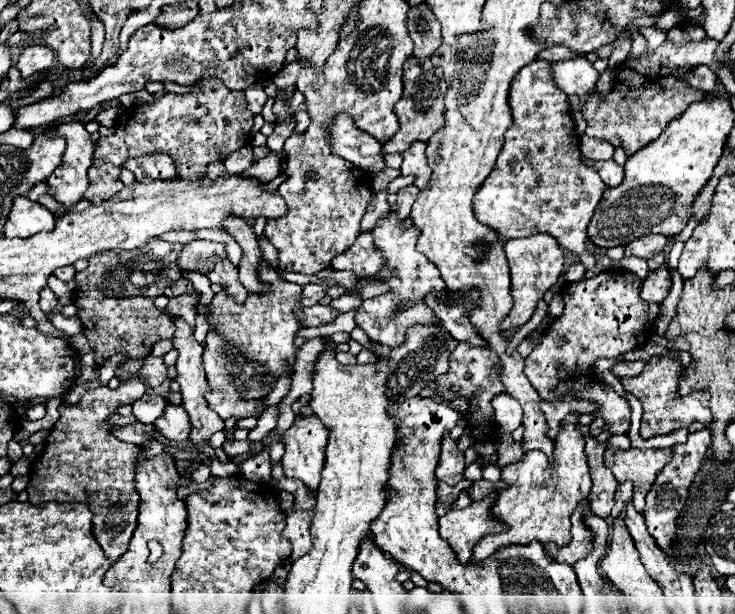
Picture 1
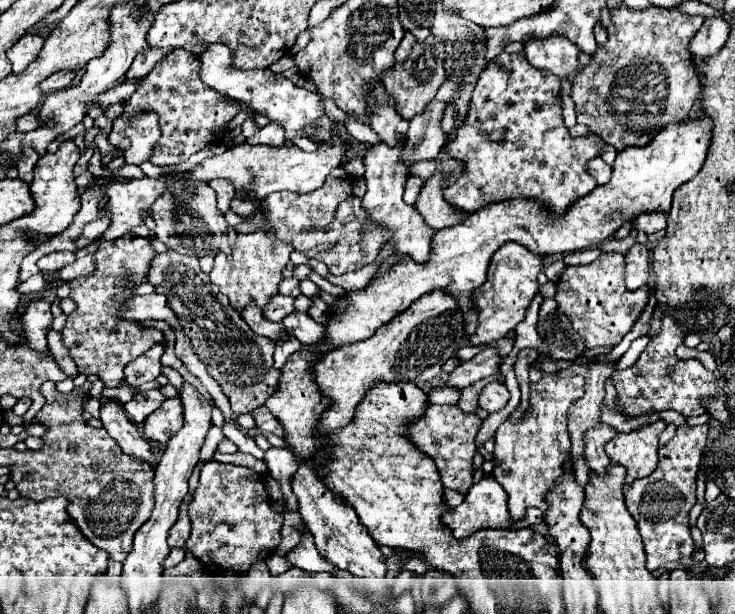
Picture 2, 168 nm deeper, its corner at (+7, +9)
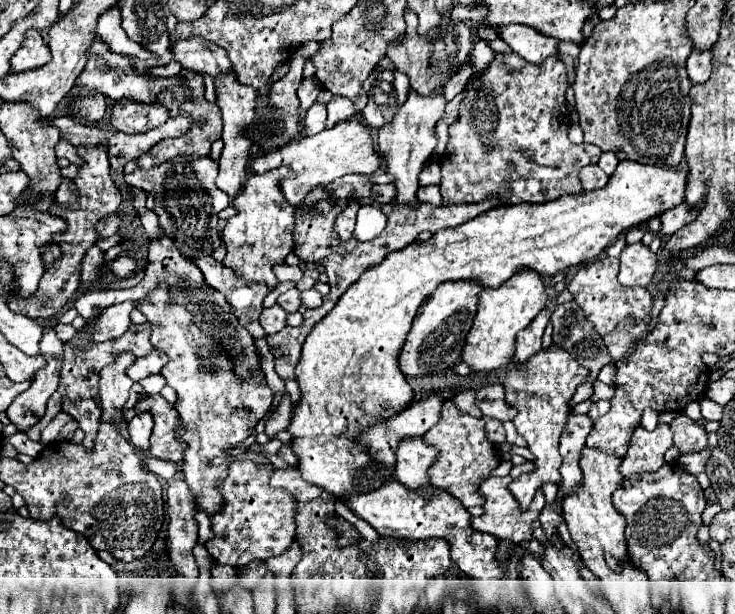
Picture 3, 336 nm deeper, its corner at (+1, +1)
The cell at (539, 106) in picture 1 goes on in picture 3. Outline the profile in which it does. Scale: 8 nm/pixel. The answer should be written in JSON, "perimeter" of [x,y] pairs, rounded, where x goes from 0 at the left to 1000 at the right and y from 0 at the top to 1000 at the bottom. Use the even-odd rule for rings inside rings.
{"perimeter":[[[676,88],[673,101],[668,101],[668,107],[663,111],[663,121],[657,121],[657,127],[641,127],[635,134],[635,150],[627,163],[627,179],[624,179],[624,192],[611,205],[611,231],[608,231],[608,244],[605,251],[597,257],[600,264],[600,277],[603,277],[603,293],[600,293],[600,319],[603,319],[603,332],[641,332],[641,329],[654,329],[665,319],[693,319],[693,332],[709,332],[709,329],[747,329],[755,326],[766,316],[782,316],[782,313],[793,313],[790,296],[785,290],[788,277],[793,270],[801,267],[812,267],[818,244],[807,235],[777,235],[771,225],[774,205],[777,205],[777,192],[774,192],[774,173],[769,166],[769,150],[774,143],[774,130],[771,130],[771,111],[761,94],[744,94],[736,104],[722,104],[712,94],[706,94],[703,88]]]}

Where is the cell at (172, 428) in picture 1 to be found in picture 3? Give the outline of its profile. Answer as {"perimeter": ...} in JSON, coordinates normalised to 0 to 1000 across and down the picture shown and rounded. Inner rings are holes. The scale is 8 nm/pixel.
{"perimeter":[[[216,642],[192,648],[184,658],[184,671],[186,674],[195,671],[195,668],[200,668],[208,678],[208,684],[211,684],[211,697],[208,697],[208,707],[205,707],[205,730],[203,730],[203,736],[211,746],[244,756],[249,749],[249,723],[241,720],[241,713],[238,713],[238,694],[244,687],[244,681],[241,681],[244,674]]]}

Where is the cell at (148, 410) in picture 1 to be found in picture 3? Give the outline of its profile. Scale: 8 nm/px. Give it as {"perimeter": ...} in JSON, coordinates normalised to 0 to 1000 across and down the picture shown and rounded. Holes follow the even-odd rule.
{"perimeter":[[[203,671],[197,674],[186,674],[176,691],[173,691],[173,700],[176,700],[176,713],[178,713],[178,723],[192,733],[192,736],[200,736],[203,733],[203,710],[205,710],[205,700],[208,700],[208,681]]]}

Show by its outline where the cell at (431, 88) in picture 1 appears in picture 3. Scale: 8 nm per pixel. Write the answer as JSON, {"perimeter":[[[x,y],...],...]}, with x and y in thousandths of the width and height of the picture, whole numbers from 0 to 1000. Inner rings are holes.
{"perimeter":[[[551,16],[551,36],[554,49],[548,62],[543,62],[543,68],[537,68],[532,81],[527,81],[527,91],[535,98],[540,114],[551,117],[559,127],[562,147],[567,147],[576,156],[584,156],[592,150],[592,143],[608,137],[608,130],[614,130],[622,121],[627,104],[635,98],[635,88],[641,85],[644,59],[638,42],[627,33],[614,33],[611,20],[603,23],[603,36],[592,42],[592,49],[584,49],[576,59],[567,55],[567,29],[556,16]]]}

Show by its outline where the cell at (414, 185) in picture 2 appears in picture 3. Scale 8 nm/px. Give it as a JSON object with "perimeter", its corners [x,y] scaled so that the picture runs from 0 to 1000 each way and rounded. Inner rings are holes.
{"perimeter":[[[578,303],[578,306],[570,306],[567,322],[570,322],[573,329],[584,329],[584,332],[592,332],[592,336],[603,332],[600,316],[597,316],[597,303]]]}

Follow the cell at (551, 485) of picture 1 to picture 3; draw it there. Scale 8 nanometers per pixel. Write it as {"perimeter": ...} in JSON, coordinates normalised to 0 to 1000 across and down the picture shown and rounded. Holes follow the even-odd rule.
{"perimeter":[[[750,560],[747,567],[733,570],[725,577],[717,590],[695,590],[687,606],[687,638],[690,655],[703,664],[703,678],[698,684],[703,704],[717,717],[720,733],[728,739],[728,765],[722,772],[709,772],[703,782],[695,785],[693,798],[706,814],[709,827],[717,831],[728,801],[736,795],[739,785],[761,785],[761,759],[763,759],[763,739],[761,739],[761,710],[771,691],[774,664],[771,655],[782,642],[785,629],[796,622],[799,603],[788,596],[771,570]]]}

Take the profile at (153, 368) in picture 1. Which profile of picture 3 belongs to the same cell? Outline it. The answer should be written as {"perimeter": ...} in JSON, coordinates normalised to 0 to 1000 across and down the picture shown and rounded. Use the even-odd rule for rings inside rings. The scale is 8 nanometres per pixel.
{"perimeter":[[[208,570],[205,577],[186,583],[173,599],[173,612],[186,622],[186,619],[195,619],[195,616],[200,616],[205,609],[216,609],[219,599],[222,599],[222,593],[227,593],[227,580],[222,573],[216,573],[216,570]]]}

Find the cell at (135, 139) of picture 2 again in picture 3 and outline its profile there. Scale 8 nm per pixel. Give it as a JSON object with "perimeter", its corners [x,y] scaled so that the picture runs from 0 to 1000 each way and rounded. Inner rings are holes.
{"perimeter":[[[165,160],[151,176],[151,205],[170,218],[195,218],[214,208],[227,192],[230,179],[219,169],[195,169]]]}

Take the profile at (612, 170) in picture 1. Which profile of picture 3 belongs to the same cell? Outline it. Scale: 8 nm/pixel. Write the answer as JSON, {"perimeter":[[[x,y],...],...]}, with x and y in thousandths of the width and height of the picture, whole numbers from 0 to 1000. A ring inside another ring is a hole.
{"perimeter":[[[799,270],[788,280],[788,293],[796,309],[815,309],[826,300],[829,287],[815,270]]]}

